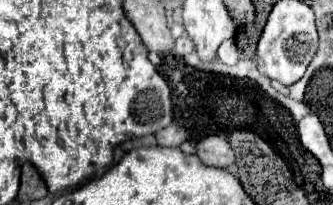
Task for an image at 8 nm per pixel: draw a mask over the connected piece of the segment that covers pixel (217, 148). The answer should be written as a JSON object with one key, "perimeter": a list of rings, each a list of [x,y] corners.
{"perimeter":[[[216,134],[206,136],[196,144],[196,156],[202,160],[202,164],[214,168],[226,168],[234,164],[234,154],[232,148],[228,146],[228,140]]]}

